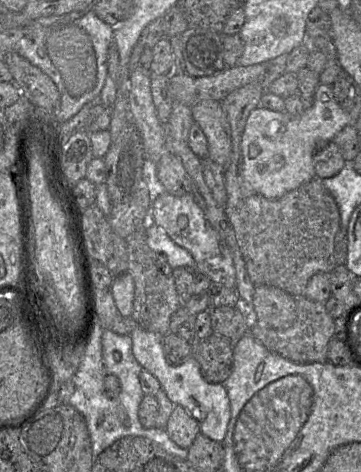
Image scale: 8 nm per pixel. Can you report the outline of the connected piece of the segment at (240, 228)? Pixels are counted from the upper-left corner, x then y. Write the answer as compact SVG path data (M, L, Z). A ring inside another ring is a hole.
M256 81L232 91L221 101L230 124L232 144L229 162L224 168L227 192L224 211L235 232L251 282L255 286L277 287L293 297L303 297L313 275L329 274L337 266L335 237L340 229L340 213L334 197L316 176L278 199L265 198L245 180L242 134L249 114L258 107L264 92Z

